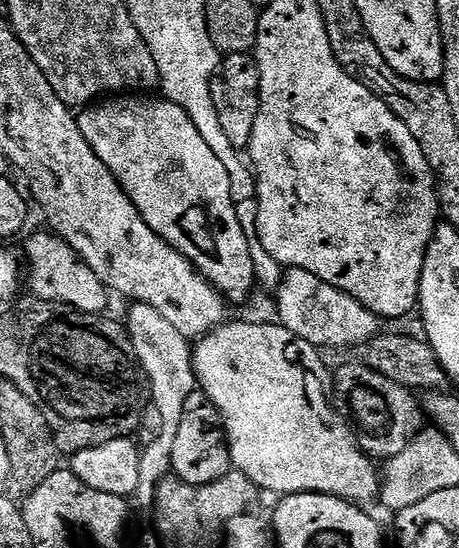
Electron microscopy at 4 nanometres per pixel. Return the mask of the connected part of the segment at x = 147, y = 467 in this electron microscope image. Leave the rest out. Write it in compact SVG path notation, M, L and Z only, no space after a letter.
M138 302L129 307L128 318L126 317L128 335L134 344L134 352L140 361L140 369L144 371L146 390L150 395L151 405L152 402L156 405L156 414L160 417L160 431L149 440L148 447L145 445L140 451L138 488L134 495L135 501L138 500L142 505L151 507L156 500L156 486L163 478L169 477L174 456L174 436L178 436L178 424L182 424L182 408L186 408L186 400L190 397L190 392L197 389L198 383L192 367L193 347L190 345L190 340L182 336L182 332L178 332L178 328L174 328L174 324L170 324L166 316L162 316L162 312L158 312L152 306L147 306L145 302Z

